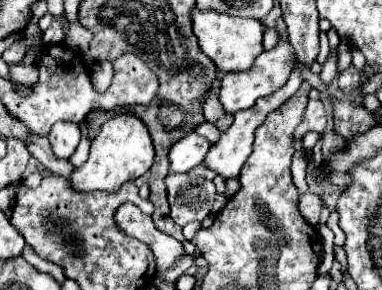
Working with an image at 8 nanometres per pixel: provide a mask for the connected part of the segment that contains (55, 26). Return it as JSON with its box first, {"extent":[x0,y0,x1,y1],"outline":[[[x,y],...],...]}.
{"extent":[43,19,63,45],"outline":[[[55,19],[51,27],[43,33],[43,43],[45,45],[59,45],[63,41],[63,29],[61,29],[61,19]]]}

